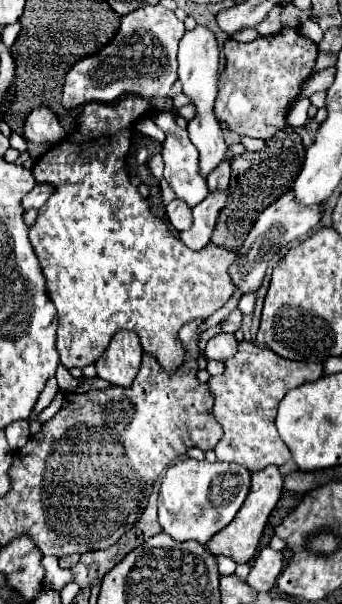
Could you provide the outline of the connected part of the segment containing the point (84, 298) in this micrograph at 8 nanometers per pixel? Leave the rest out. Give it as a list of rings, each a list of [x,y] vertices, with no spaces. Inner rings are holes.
[[[127,95],[109,105],[97,101],[87,103],[77,115],[77,129],[55,143],[33,165],[35,181],[49,183],[55,189],[39,209],[37,221],[29,227],[29,241],[47,279],[47,295],[57,307],[57,349],[67,369],[91,365],[101,357],[117,331],[133,329],[141,337],[143,349],[153,355],[165,371],[177,371],[185,361],[179,329],[191,319],[207,319],[213,315],[235,291],[229,267],[235,263],[237,253],[213,243],[205,245],[201,251],[191,251],[151,213],[147,201],[129,181],[125,157],[131,149],[131,129],[151,111],[151,103],[137,95]]]

